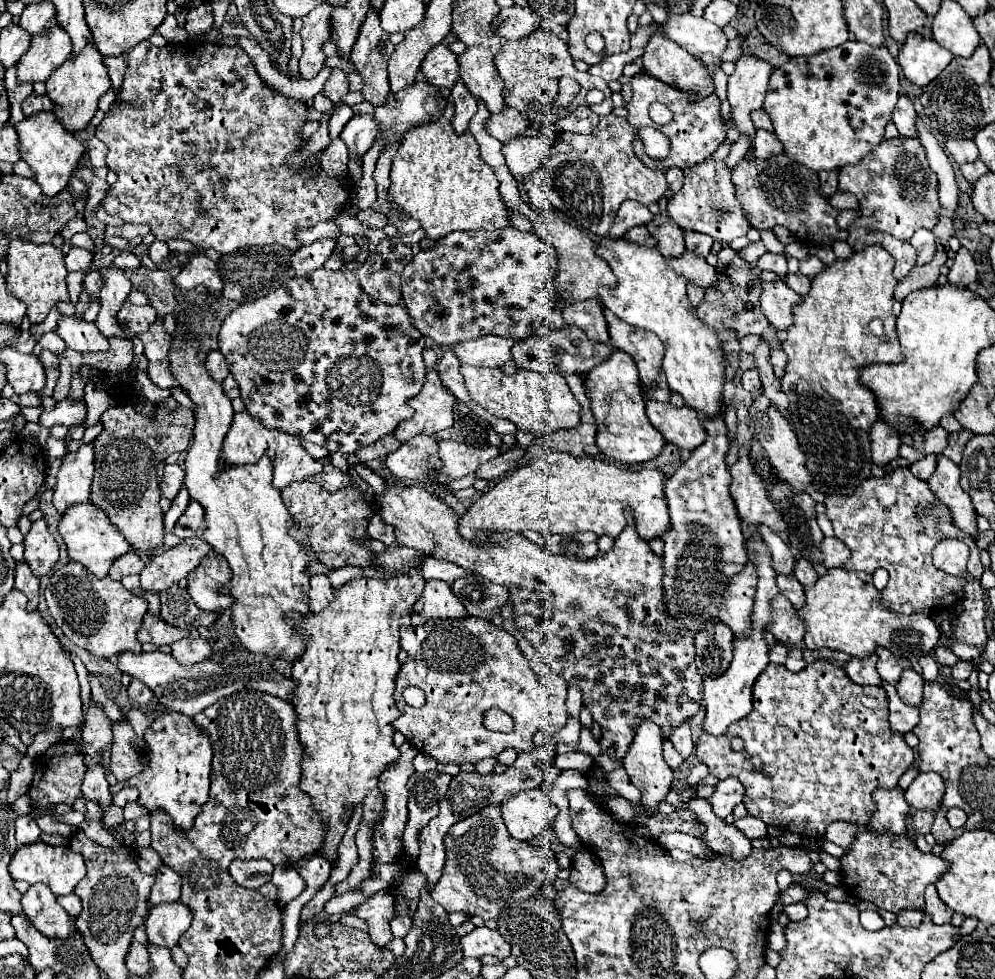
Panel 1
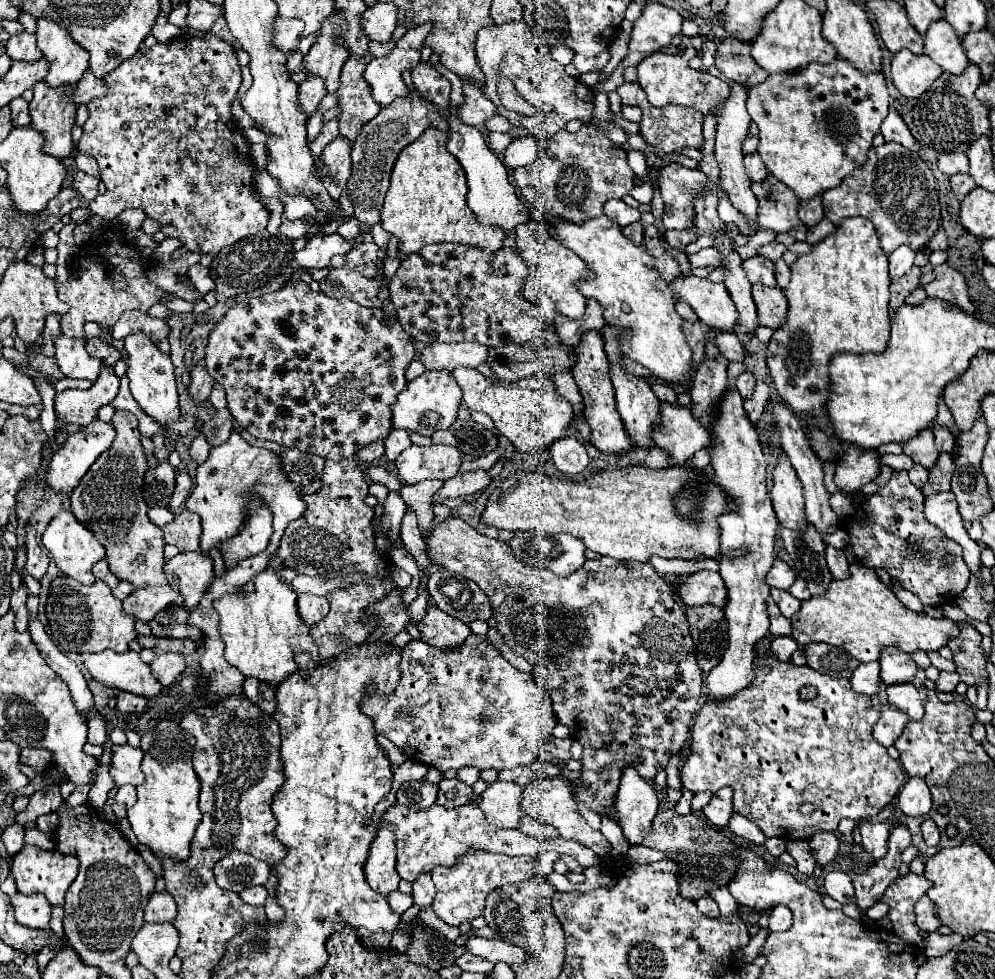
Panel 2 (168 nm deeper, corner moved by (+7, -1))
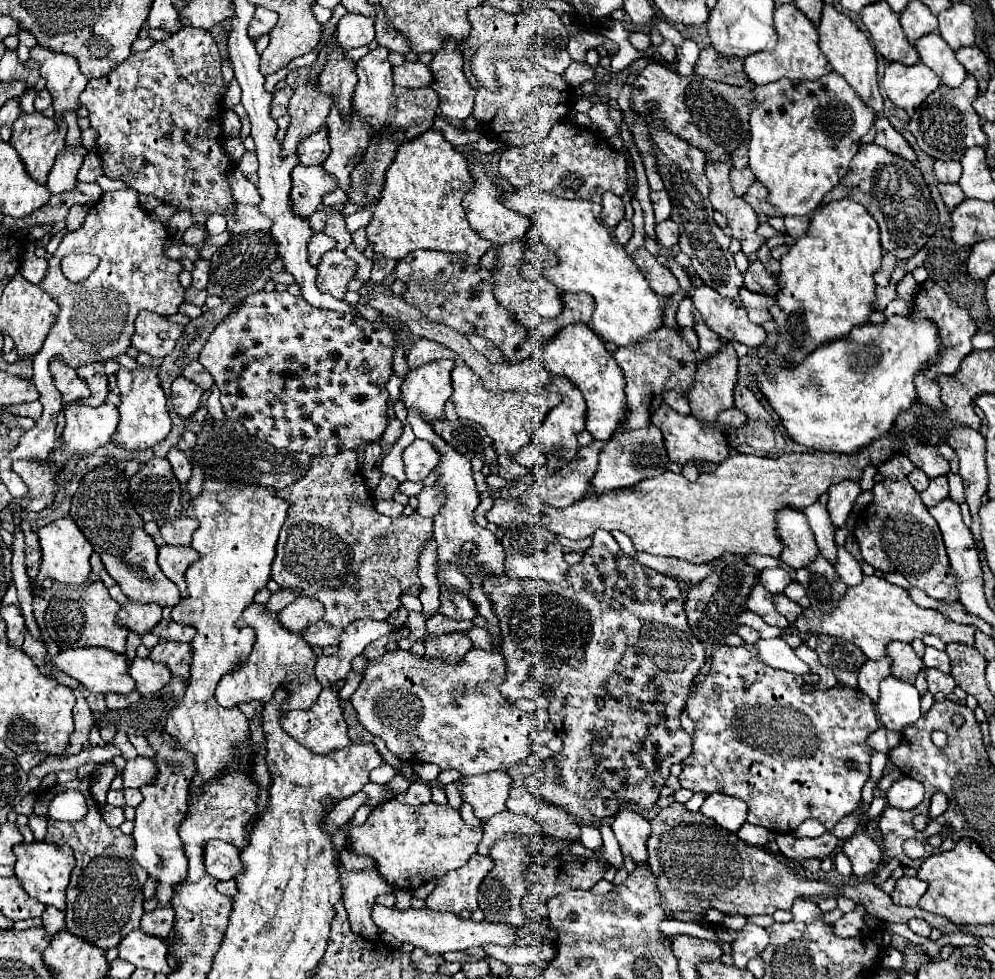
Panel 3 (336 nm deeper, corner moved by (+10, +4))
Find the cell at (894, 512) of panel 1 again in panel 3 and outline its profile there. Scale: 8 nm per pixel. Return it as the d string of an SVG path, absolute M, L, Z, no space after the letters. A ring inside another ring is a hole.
M887 478L873 486L873 502L855 526L855 538L863 560L873 568L903 574L911 586L935 600L955 602L959 598L957 578L949 566L939 526L907 478Z

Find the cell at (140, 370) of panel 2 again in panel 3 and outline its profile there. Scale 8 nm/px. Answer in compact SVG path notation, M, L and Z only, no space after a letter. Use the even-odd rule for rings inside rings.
M137 364L135 370L119 368L115 376L117 376L117 386L121 390L121 406L119 406L121 420L117 432L113 434L113 442L129 450L143 450L161 442L171 430L171 418L167 408L167 396L159 380L159 368Z

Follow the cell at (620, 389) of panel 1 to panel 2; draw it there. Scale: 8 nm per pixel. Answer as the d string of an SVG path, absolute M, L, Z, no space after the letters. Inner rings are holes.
M586 331L580 339L580 345L574 347L576 351L576 363L572 365L572 377L576 379L580 393L584 397L584 417L592 429L590 443L604 451L604 453L622 453L632 449L632 443L628 443L628 433L624 431L622 419L614 405L614 387L610 381L610 361L604 351L604 341L598 331Z

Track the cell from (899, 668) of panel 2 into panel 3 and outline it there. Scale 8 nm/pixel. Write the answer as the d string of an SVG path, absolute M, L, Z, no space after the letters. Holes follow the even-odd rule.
M891 642L887 646L887 656L893 660L891 664L891 676L913 684L917 678L917 672L923 668L923 660L917 658L911 644Z

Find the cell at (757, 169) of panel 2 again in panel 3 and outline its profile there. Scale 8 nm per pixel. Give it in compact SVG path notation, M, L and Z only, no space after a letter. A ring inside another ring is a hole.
M745 166L745 168L741 168L741 170L731 170L731 182L733 182L733 190L735 190L735 194L739 194L739 196L743 196L745 194L745 190L753 184L753 180L757 180L755 178L755 174L753 174L753 170L749 168L749 166Z

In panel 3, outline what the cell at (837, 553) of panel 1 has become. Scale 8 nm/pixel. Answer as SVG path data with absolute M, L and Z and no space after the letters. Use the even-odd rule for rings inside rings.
M843 546L837 548L837 560L833 566L835 566L835 572L839 574L841 582L845 582L847 586L857 586L863 578L859 562Z

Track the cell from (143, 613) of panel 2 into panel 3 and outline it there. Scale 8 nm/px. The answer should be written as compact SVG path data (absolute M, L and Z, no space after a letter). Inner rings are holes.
M127 600L117 614L117 622L121 626L127 626L129 630L139 632L141 636L149 632L159 620L161 620L159 604L139 604L135 600Z

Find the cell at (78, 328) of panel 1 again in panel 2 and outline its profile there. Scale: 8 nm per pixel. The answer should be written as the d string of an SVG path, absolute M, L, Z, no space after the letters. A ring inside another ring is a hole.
M56 337L56 363L64 377L68 379L86 379L96 381L98 373L102 369L100 359L94 359L86 353L82 339L70 339L70 337Z

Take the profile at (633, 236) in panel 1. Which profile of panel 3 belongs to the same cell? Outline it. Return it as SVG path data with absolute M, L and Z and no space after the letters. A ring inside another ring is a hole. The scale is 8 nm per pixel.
M621 220L617 224L617 228L615 228L617 242L623 244L623 246L627 246L627 242L631 240L631 236L633 236L633 224L631 224L631 220Z

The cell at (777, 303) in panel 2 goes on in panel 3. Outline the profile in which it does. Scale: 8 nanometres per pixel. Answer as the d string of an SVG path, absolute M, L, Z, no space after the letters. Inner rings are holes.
M741 288L739 290L739 298L747 310L747 316L751 322L755 324L763 324L763 322L769 322L771 320L771 314L769 314L769 308L773 306L775 298L773 296L763 296L763 294L755 294L755 292L749 292L747 288Z

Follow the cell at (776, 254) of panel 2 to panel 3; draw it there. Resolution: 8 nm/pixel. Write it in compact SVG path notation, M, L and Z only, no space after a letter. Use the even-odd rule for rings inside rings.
M731 158L723 160L709 160L705 166L705 174L711 182L711 204L715 210L719 210L729 220L729 236L737 238L741 242L741 250L745 254L757 252L767 240L759 236L755 230L759 226L755 210L743 200L743 196L737 196L733 192L729 172L731 172Z

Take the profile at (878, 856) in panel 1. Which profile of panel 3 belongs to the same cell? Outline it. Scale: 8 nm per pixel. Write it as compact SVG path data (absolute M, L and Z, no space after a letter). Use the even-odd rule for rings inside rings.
M903 876L895 882L895 890L891 892L893 902L901 904L901 906L917 906L919 898L925 894L927 884L919 878L911 878L911 876Z

